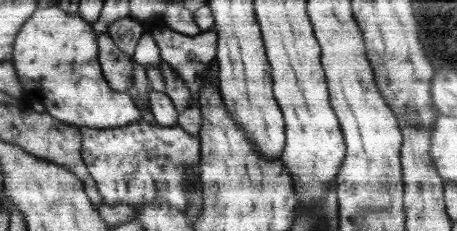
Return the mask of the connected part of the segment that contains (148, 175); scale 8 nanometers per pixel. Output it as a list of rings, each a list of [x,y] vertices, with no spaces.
[[[144,119],[116,128],[79,128],[82,160],[104,203],[139,207],[162,200],[181,212],[188,209],[192,184],[200,178],[198,135],[189,135],[179,125],[152,125]]]

